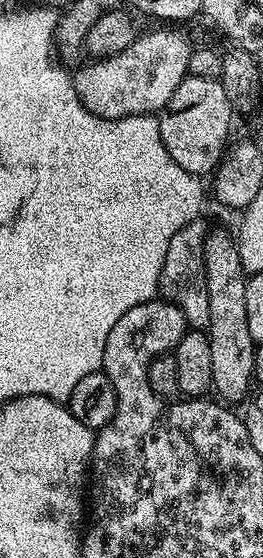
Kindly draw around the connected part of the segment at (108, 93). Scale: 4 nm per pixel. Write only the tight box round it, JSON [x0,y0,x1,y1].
[73,27,193,119]

